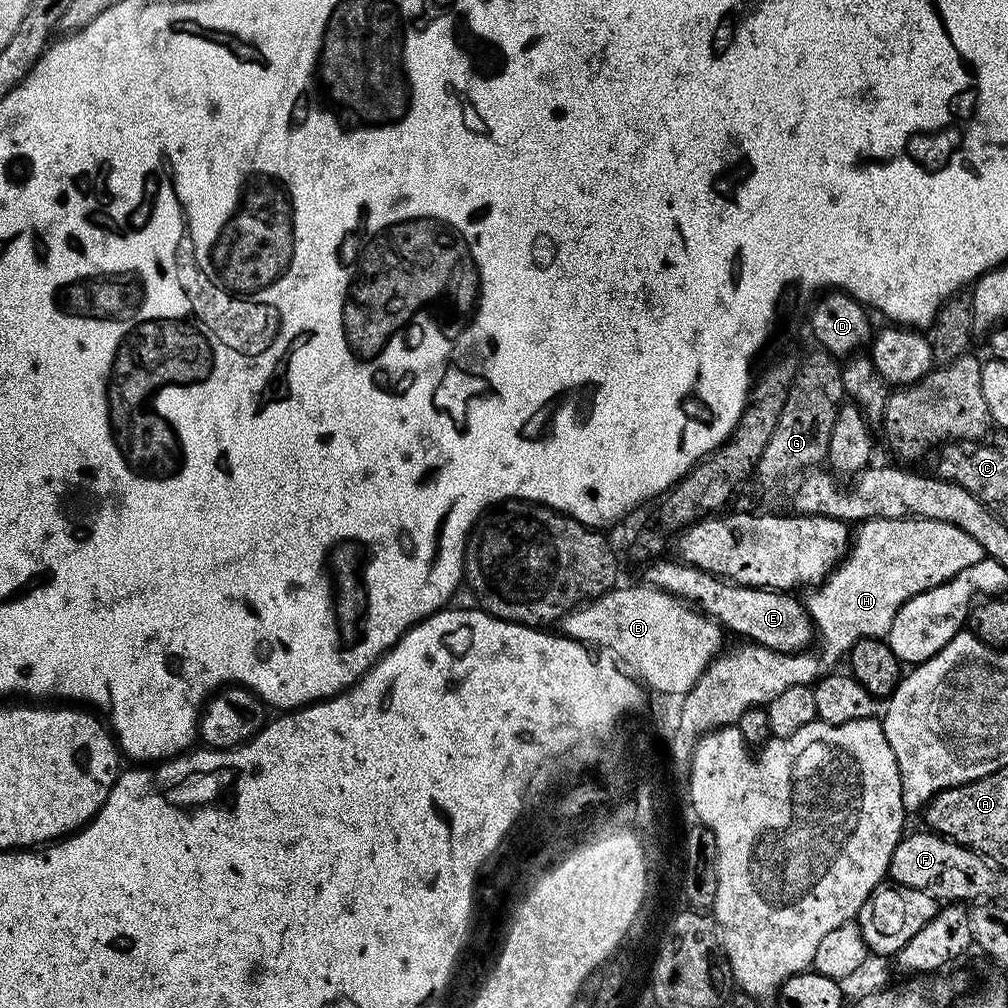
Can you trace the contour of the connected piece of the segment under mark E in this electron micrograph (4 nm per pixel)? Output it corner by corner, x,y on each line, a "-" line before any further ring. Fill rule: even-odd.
657,559
649,563
644,576
653,588
679,596
681,600
695,606
729,633
737,632
740,638
762,648
775,652
803,652
814,640
814,625
807,607
795,600
788,590
774,588
751,588
749,584
733,584
721,577
703,572
691,564
677,562
675,559

